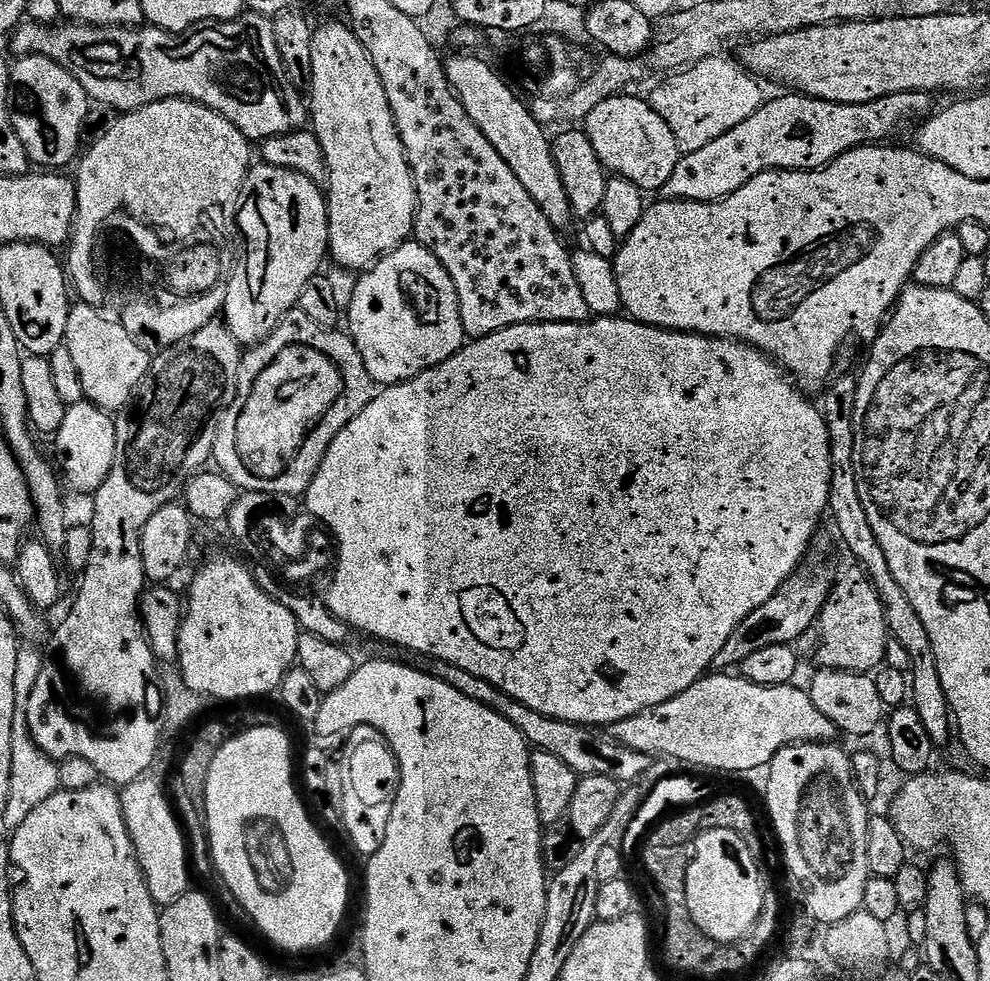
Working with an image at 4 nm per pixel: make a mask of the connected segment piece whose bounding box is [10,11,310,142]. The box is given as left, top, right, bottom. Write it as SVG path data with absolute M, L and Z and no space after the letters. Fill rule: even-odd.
M245 11L244 15L237 19L227 22L216 22L211 26L200 26L195 30L189 30L187 32L167 32L161 28L153 28L151 26L93 26L81 22L57 22L51 25L37 22L24 22L11 33L11 40L12 48L17 52L15 54L17 57L23 58L29 54L35 54L37 56L48 56L51 60L57 60L76 75L78 82L82 82L89 101L95 102L97 105L109 104L112 108L118 108L117 110L140 108L144 104L154 103L156 100L164 100L168 97L187 97L189 100L195 100L200 104L205 104L207 107L220 112L252 142L256 142L256 140L257 142L263 142L271 136L281 136L285 132L299 129L303 125L300 123L303 120L305 123L306 117L310 112L305 97L304 100L300 97L300 88L295 83L290 82L285 72L282 54L279 53L278 44L275 41L273 21L267 16L259 16L256 12Z

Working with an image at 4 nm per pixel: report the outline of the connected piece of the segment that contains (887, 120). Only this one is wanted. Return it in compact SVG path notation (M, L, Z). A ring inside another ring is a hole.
M895 92L889 96L883 96L880 100L871 100L865 104L839 104L838 102L830 102L829 100L820 100L817 96L805 96L803 94L792 94L796 96L780 96L777 100L769 99L761 104L759 110L754 114L750 114L750 118L746 118L746 122L742 122L738 126L734 126L726 134L722 134L718 138L714 138L714 142L710 142L706 146L702 146L702 150L694 150L693 152L683 153L680 161L674 166L674 174L670 174L670 178L664 183L662 189L663 195L668 198L677 198L682 200L703 200L711 202L713 200L724 200L731 192L736 192L742 186L746 186L746 182L750 182L760 172L769 170L815 170L825 168L827 164L839 158L843 152L849 152L851 148L867 145L869 142L880 142L891 134L895 128L900 128L903 124L908 124L911 120L919 121L921 118L927 117L933 111L933 97L927 92Z

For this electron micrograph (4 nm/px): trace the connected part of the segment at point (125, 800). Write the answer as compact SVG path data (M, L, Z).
M152 774L139 776L136 780L131 780L128 784L123 785L120 792L120 801L122 802L128 833L132 838L132 844L136 848L136 857L140 863L140 869L144 871L150 894L156 900L157 905L169 904L171 900L176 900L183 892L187 891L190 886L188 884L188 848L184 845L186 832L174 811L173 801L170 799L165 785L163 788L152 777Z

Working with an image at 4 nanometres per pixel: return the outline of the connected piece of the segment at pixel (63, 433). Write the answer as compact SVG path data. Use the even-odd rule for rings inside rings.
M91 402L67 405L62 426L54 434L54 440L64 455L64 472L68 480L80 492L94 494L102 486L116 457L116 422L105 409Z

